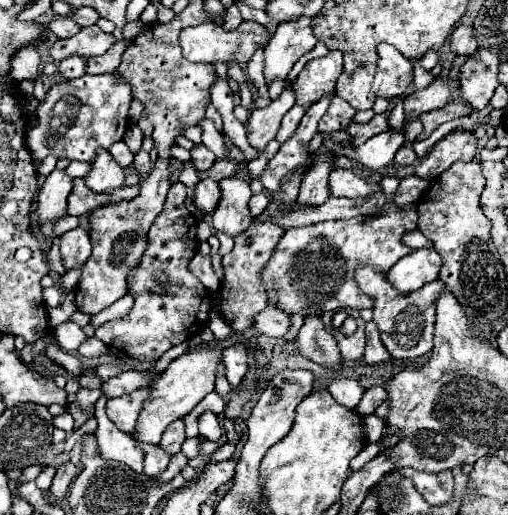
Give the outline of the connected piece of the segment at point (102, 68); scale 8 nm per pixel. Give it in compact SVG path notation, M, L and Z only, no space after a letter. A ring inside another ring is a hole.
M119 40L105 54L87 58L85 72L87 74L111 74L111 72L115 72L117 66L119 66L119 62L121 62L121 54L125 52L127 46L129 46L127 40Z

